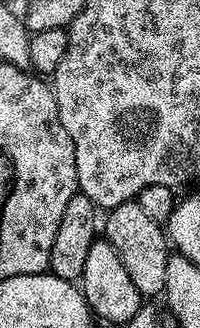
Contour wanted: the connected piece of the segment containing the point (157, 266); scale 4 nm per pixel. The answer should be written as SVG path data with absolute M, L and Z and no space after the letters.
M136 200L128 201L119 207L108 210L106 217L109 218L106 221L104 218L103 221L104 240L109 241L111 247L115 247L115 251L119 251L119 259L123 259L123 267L127 267L127 275L131 275L131 283L135 283L135 287L141 292L142 298L160 298L165 291L167 263L171 256L171 246L167 240L167 233L162 222L151 219L151 215L147 215L147 211L143 211L143 207L139 207Z

